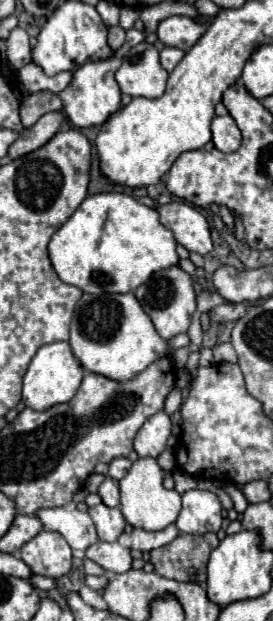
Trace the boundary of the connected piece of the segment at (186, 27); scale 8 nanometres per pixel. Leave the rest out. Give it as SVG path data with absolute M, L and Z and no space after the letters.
M168 16L156 28L158 40L164 46L176 46L182 50L190 50L204 32L206 26L194 22L188 16Z

